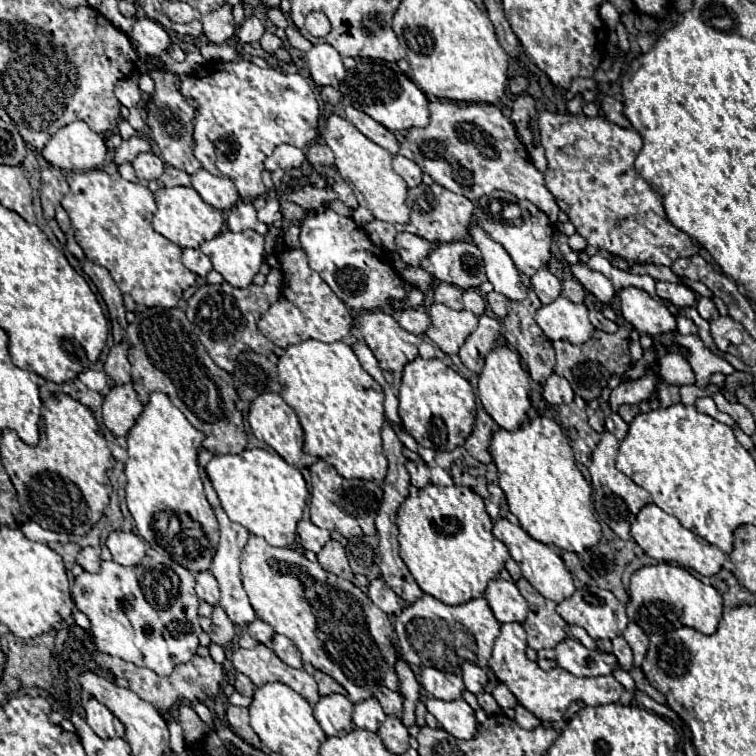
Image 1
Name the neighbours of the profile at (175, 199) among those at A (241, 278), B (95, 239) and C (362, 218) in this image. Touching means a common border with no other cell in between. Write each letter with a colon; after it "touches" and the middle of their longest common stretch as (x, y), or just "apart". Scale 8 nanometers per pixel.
A: touches (211, 238)
B: touches (158, 231)
C: apart

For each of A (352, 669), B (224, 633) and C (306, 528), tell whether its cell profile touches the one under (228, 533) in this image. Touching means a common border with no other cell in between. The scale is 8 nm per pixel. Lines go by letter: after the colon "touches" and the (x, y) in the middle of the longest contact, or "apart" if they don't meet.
A: touches (241, 580)
B: touches (228, 616)
C: apart

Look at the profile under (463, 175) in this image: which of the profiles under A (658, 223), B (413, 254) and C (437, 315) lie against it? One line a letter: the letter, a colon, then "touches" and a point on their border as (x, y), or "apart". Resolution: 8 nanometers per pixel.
A: touches (550, 191)
B: apart
C: apart

